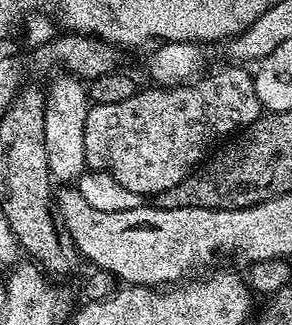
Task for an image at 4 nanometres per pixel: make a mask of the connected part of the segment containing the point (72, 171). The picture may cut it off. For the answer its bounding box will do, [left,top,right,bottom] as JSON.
[45,75,92,183]

